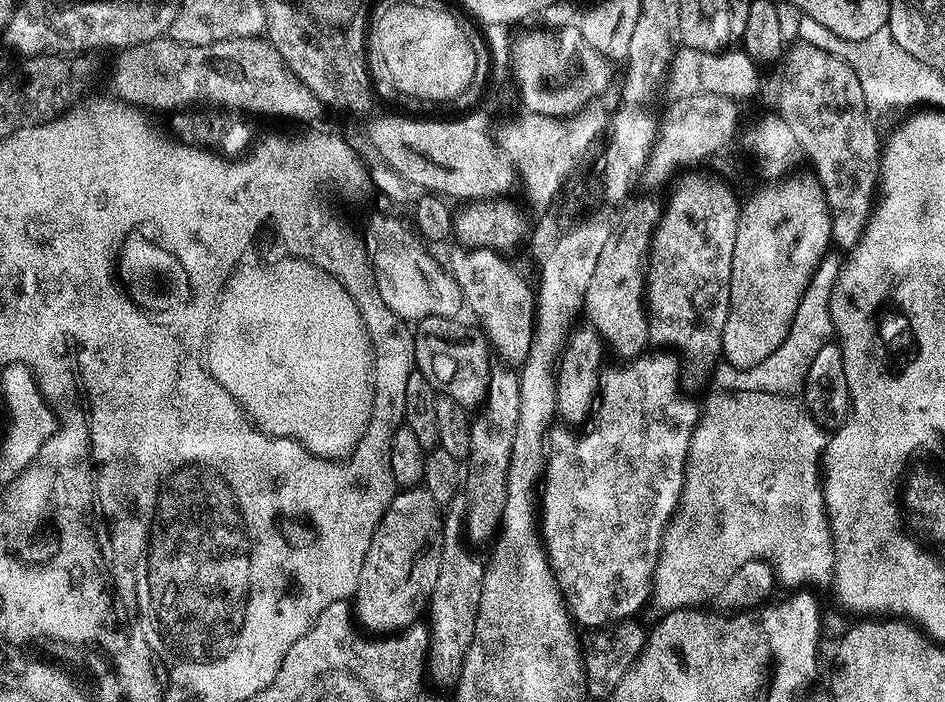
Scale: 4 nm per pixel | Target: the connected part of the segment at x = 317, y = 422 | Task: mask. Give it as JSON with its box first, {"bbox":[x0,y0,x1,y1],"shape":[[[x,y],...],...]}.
{"bbox":[203,255,372,461],"shape":[[[285,255],[285,260],[272,260],[269,264],[248,264],[237,267],[229,275],[228,281],[220,289],[220,297],[212,310],[212,321],[208,326],[208,335],[204,337],[203,363],[211,379],[223,388],[227,395],[239,402],[245,416],[267,436],[281,436],[287,440],[297,440],[315,456],[324,460],[341,461],[352,455],[358,442],[367,436],[368,423],[372,413],[372,339],[368,336],[366,326],[362,322],[362,314],[358,314],[358,306],[354,298],[330,275],[325,268],[320,268],[310,260],[302,260],[298,256]]]}

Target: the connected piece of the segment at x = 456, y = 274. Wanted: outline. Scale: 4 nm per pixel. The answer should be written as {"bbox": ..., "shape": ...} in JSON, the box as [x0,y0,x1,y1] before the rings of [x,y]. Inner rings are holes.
{"bbox":[448,248,535,368],"shape":[[[490,248],[461,249],[454,253],[448,269],[460,287],[465,305],[472,310],[495,355],[507,367],[519,368],[533,340],[535,291],[501,253]]]}

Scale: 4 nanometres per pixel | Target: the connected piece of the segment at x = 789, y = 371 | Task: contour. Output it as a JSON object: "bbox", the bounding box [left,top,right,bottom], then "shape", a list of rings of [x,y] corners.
{"bbox":[711,254,841,397],"shape":[[[835,254],[825,256],[816,273],[812,275],[812,281],[808,284],[808,289],[802,294],[798,302],[798,310],[794,314],[794,322],[778,350],[766,358],[766,362],[758,362],[758,366],[753,368],[736,368],[727,362],[721,362],[712,370],[711,383],[716,383],[715,387],[721,392],[761,392],[762,394],[778,394],[779,396],[799,397],[804,391],[806,373],[810,370],[810,362],[818,355],[818,350],[826,346],[833,339],[832,319],[830,318],[830,294],[834,290],[834,282],[840,273],[841,257]]]}

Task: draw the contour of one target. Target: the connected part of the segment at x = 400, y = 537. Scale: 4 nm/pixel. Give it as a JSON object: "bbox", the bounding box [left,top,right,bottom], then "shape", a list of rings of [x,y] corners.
{"bbox":[354,486,443,634],"shape":[[[422,486],[397,491],[386,514],[382,514],[382,522],[378,522],[374,530],[374,538],[370,538],[370,550],[366,550],[364,561],[360,563],[360,581],[354,597],[354,620],[365,633],[399,634],[421,619],[428,607],[428,600],[432,597],[434,582],[438,582],[443,537],[442,508],[434,502],[434,498],[430,498],[428,491]]]}

